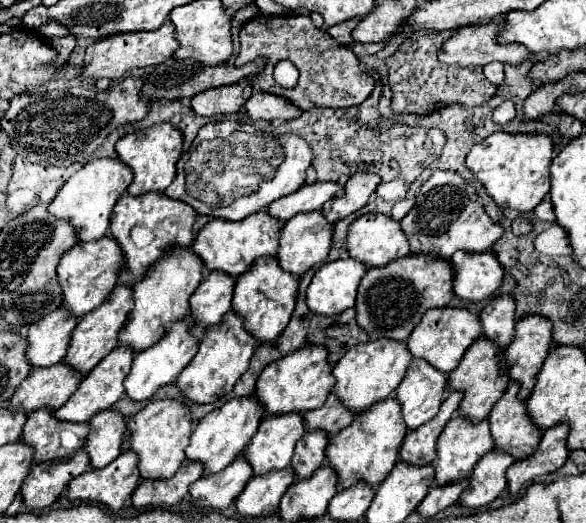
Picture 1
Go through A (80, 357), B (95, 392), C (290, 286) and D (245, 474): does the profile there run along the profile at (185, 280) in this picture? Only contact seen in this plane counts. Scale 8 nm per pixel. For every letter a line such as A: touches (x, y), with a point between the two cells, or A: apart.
A: touches (127, 315)
B: touches (128, 347)
C: apart
D: apart

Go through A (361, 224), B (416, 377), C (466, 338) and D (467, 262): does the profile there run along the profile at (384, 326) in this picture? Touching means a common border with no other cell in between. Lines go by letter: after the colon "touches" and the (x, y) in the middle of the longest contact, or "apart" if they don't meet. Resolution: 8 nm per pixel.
A: touches (390, 262)
B: apart
C: touches (422, 317)
D: touches (453, 276)

